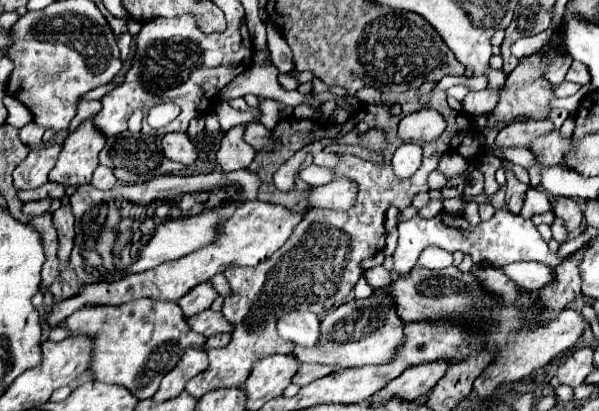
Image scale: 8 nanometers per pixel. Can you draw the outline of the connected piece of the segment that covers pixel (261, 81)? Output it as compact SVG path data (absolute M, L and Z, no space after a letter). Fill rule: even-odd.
M255 49L253 65L243 71L243 75L237 75L231 83L227 83L217 93L217 101L231 101L235 97L243 97L247 93L253 93L257 97L271 97L285 105L299 105L299 103L313 103L321 105L323 101L329 101L333 95L327 93L315 93L313 97L305 97L297 91L287 91L277 81L277 67L265 59L265 53L261 49Z

